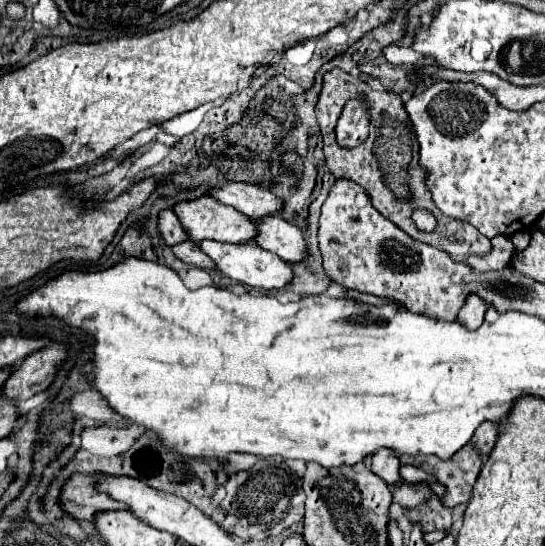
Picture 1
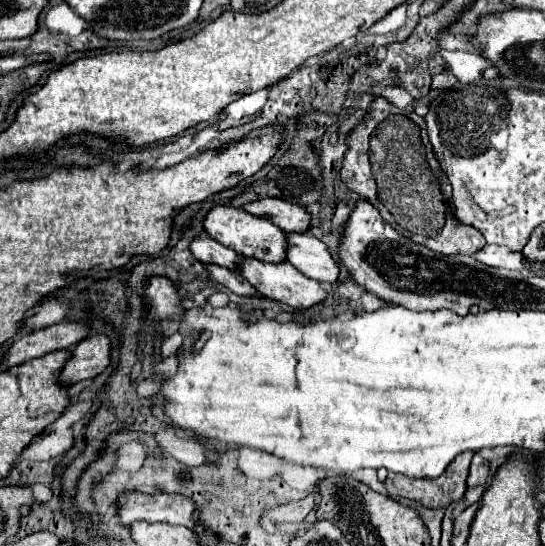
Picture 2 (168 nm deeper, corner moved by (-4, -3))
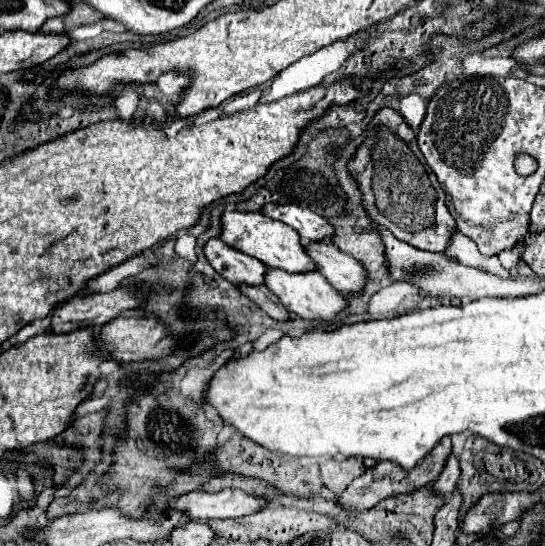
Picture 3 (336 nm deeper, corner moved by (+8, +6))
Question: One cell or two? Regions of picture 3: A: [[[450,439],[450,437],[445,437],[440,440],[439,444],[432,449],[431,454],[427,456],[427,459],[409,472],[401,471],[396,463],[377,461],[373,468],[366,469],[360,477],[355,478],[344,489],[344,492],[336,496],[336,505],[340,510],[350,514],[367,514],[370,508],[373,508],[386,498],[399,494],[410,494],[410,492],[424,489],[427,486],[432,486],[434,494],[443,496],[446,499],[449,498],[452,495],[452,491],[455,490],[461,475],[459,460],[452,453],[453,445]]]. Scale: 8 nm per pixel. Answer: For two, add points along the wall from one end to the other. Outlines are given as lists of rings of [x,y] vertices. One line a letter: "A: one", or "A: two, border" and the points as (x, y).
A: two, border (452, 455), (447, 458), (444, 467), (432, 485)

